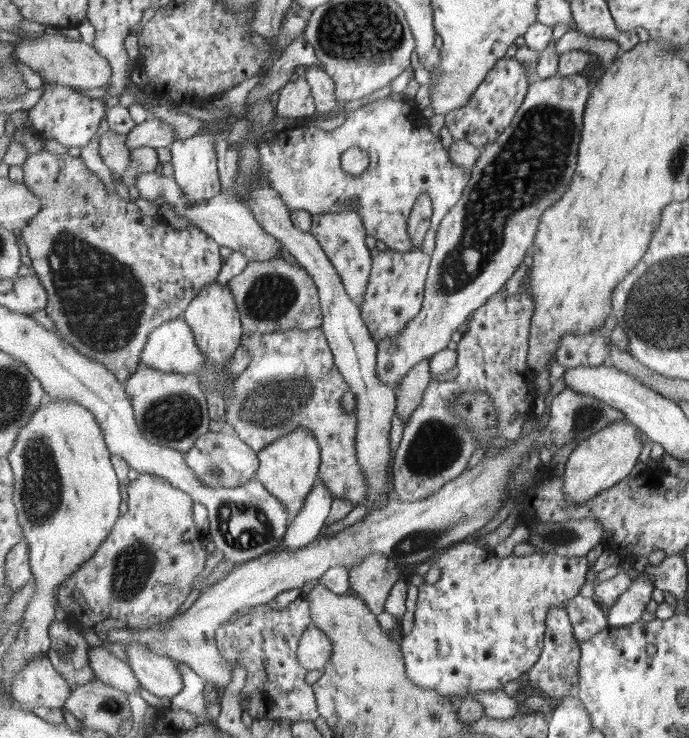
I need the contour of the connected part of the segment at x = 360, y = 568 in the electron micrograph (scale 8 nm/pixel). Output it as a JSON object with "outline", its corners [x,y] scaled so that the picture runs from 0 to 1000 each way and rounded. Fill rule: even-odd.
{"outline":[[[556,749],[530,755],[527,763],[508,771],[509,804],[521,806],[549,835],[560,827],[569,797],[588,778],[585,767]]]}

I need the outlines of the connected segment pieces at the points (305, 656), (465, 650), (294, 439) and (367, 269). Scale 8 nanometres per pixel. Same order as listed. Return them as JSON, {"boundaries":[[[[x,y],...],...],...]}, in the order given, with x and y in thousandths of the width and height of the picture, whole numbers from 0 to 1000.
{"boundaries":[[[[451,846],[440,859],[433,878],[433,890],[438,901],[448,909],[467,909],[479,897],[483,886],[485,870],[480,863],[457,846]]],[[[684,733],[662,737],[652,745],[644,745],[636,753],[631,753],[631,756],[636,757],[627,767],[639,770],[640,780],[633,790],[614,791],[607,795],[599,855],[597,855],[594,860],[586,862],[582,877],[586,892],[589,893],[592,917],[605,930],[631,935],[649,944],[666,940],[678,943],[695,936],[729,934],[736,930],[736,924],[750,921],[750,919],[756,919],[762,911],[769,911],[787,890],[787,883],[792,873],[792,841],[795,831],[804,821],[819,824],[827,813],[840,808],[840,802],[843,802],[843,797],[846,797],[846,791],[849,791],[849,786],[852,786],[852,775],[855,775],[855,762],[852,762],[851,755],[824,756],[804,749],[792,752],[790,749],[772,749],[769,753],[753,755],[740,752],[730,757],[721,756],[713,745],[701,745],[701,743],[689,740]]],[[[438,577],[428,585],[401,596],[385,610],[376,612],[374,619],[377,621],[377,633],[372,646],[393,669],[417,686],[419,706],[428,706],[464,648],[467,610],[460,592],[447,580]]],[[[508,274],[502,276],[502,280],[505,285],[499,285],[499,287],[454,290],[456,305],[450,314],[466,329],[469,339],[492,367],[501,393],[525,420],[540,367],[540,339],[536,337],[533,328],[530,328],[534,317],[522,289],[511,285]]]]}

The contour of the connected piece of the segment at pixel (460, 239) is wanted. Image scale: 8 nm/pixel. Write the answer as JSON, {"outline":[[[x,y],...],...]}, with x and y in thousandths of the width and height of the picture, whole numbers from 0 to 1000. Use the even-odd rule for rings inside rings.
{"outline":[[[807,102],[797,107],[778,106],[771,111],[768,122],[759,140],[759,144],[753,148],[750,157],[745,161],[745,165],[730,178],[726,188],[707,195],[707,198],[698,202],[697,215],[688,224],[685,232],[685,243],[681,245],[676,260],[672,262],[671,270],[653,285],[653,289],[639,305],[639,310],[634,321],[634,332],[631,341],[624,350],[624,364],[620,375],[620,383],[617,383],[617,407],[611,423],[588,443],[588,447],[579,454],[567,458],[560,458],[549,465],[549,511],[559,520],[570,520],[576,515],[585,515],[589,507],[594,507],[601,500],[602,495],[614,491],[614,486],[628,485],[636,477],[640,477],[644,472],[652,469],[652,463],[657,461],[657,453],[660,447],[678,434],[688,423],[704,415],[711,408],[711,404],[721,398],[724,394],[733,390],[733,385],[747,374],[747,369],[753,366],[753,360],[759,358],[765,341],[775,336],[776,324],[781,320],[781,312],[784,301],[787,301],[788,289],[794,283],[801,282],[820,266],[820,262],[829,255],[830,244],[837,238],[839,230],[839,210],[842,194],[845,192],[845,180],[848,172],[848,154],[851,153],[851,144],[858,130],[858,114],[855,111],[855,103],[832,102],[826,104],[816,104]]]}

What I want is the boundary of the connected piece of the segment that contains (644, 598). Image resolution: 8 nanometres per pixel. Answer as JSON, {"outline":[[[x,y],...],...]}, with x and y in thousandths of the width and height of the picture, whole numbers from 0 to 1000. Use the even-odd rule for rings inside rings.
{"outline":[[[930,775],[916,797],[898,809],[898,813],[882,827],[882,847],[901,851],[922,847],[939,836],[939,816],[948,810],[951,790],[945,790]]]}

